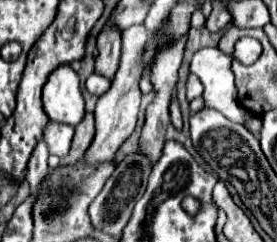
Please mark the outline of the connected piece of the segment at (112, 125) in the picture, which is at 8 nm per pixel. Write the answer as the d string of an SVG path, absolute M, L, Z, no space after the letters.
M134 25L130 29L126 29L122 33L122 59L120 59L120 67L114 75L112 87L110 91L106 91L98 103L96 103L96 135L94 141L90 145L90 149L86 151L86 161L112 161L118 147L130 137L130 133L134 131L136 125L136 115L138 115L138 107L140 107L140 87L138 81L144 77L146 65L142 65L142 53L146 49L146 41L148 41L148 31L144 25Z

